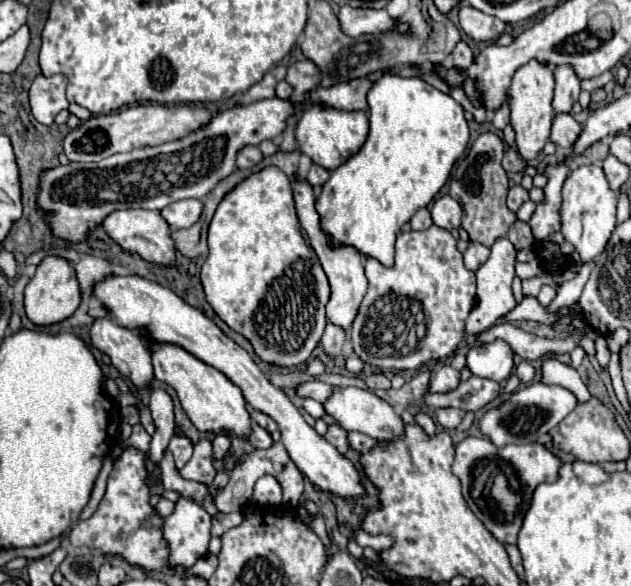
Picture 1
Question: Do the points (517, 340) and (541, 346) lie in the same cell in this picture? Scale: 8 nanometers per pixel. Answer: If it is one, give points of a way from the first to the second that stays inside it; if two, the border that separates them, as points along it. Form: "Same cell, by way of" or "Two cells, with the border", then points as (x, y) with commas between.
Same cell, by way of (523, 344)

